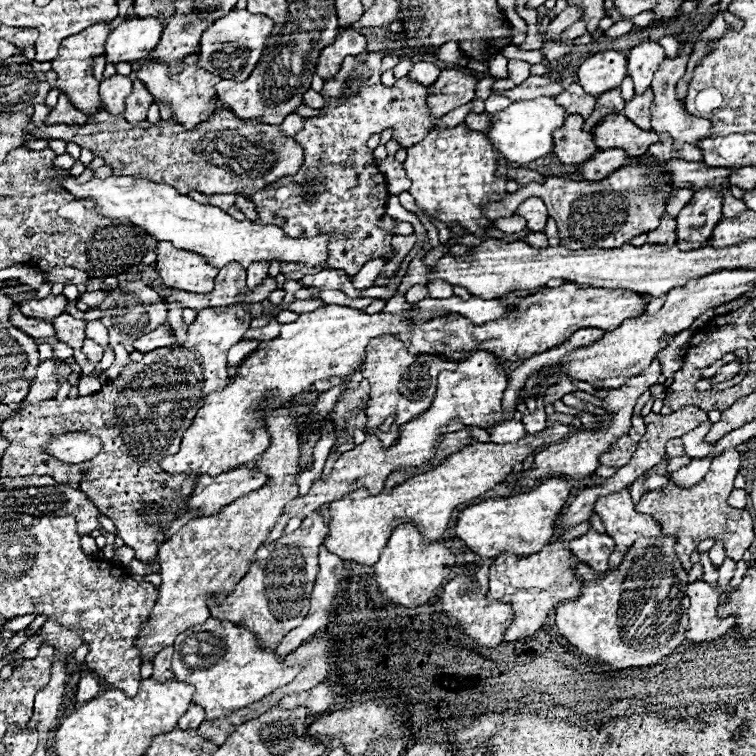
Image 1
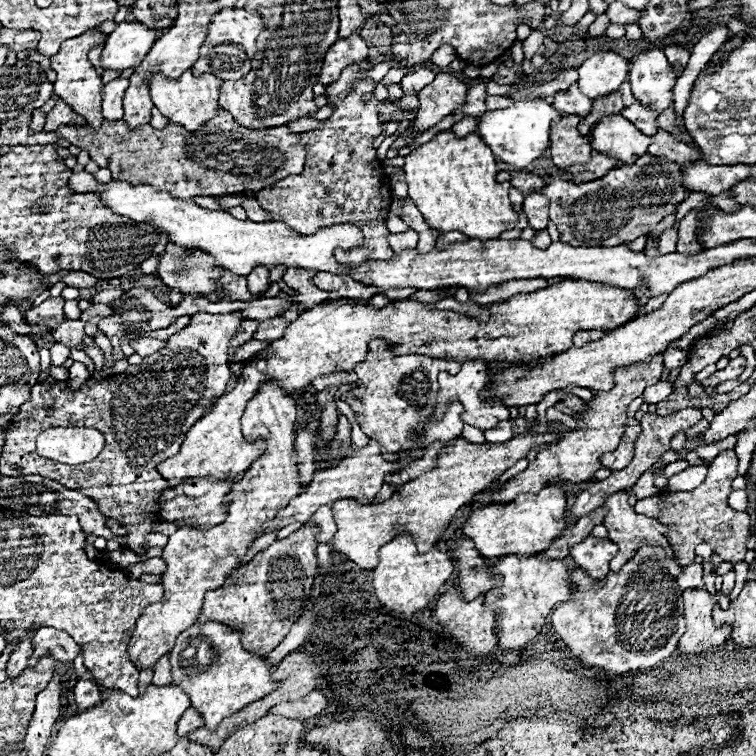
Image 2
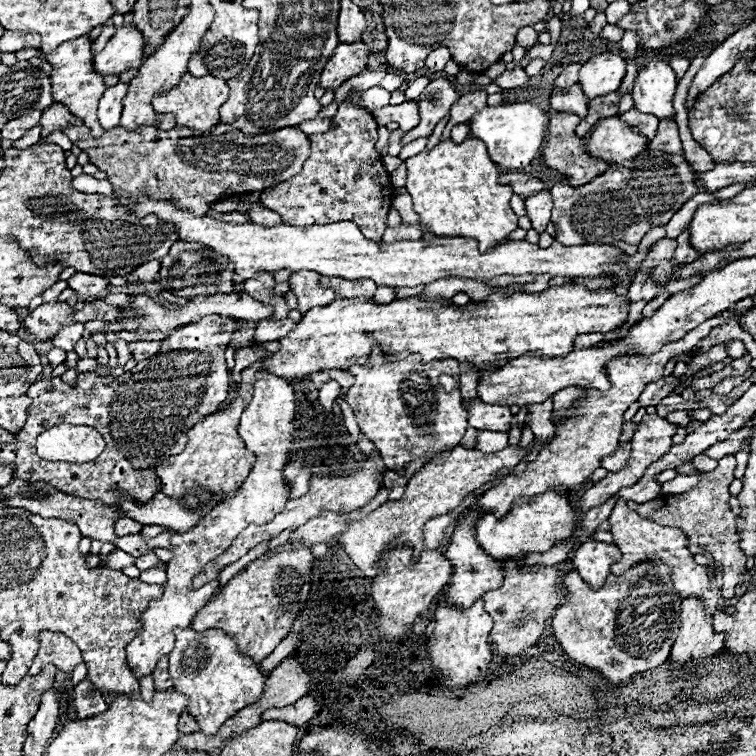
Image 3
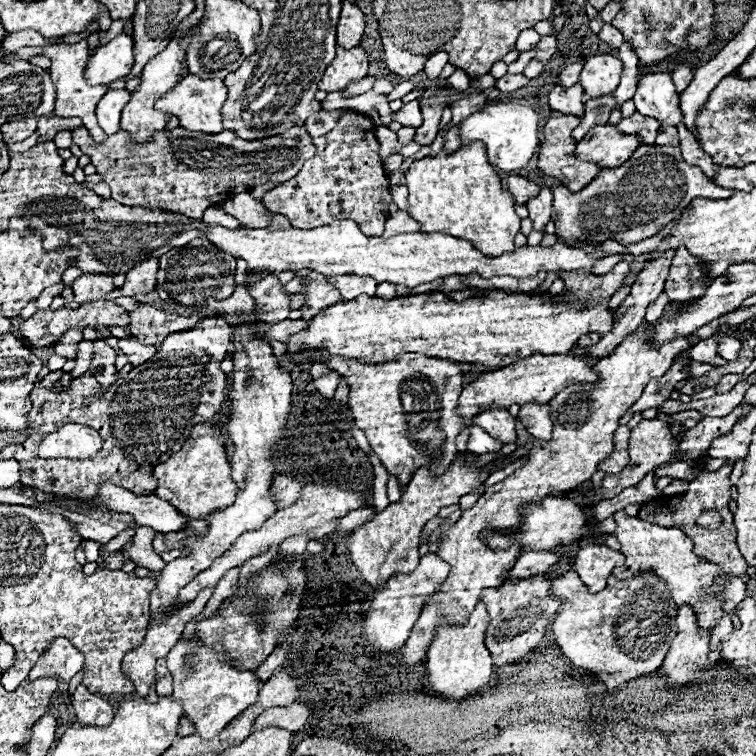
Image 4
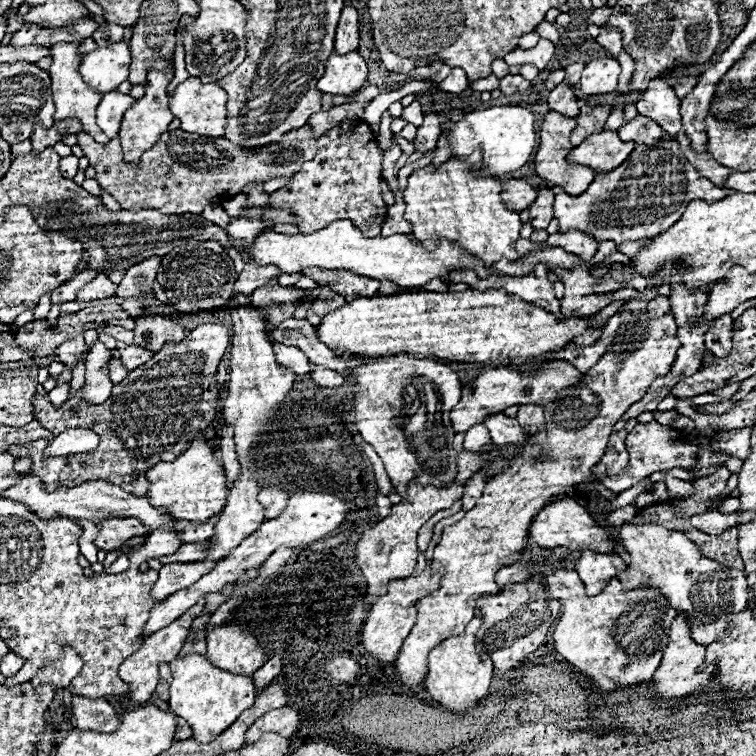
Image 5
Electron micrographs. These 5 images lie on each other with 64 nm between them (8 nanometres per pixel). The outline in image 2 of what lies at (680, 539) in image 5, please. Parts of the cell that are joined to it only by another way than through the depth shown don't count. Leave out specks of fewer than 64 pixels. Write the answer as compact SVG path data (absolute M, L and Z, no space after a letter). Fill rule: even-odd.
M624 490L606 496L606 500L604 500L602 506L608 510L606 516L604 516L604 526L608 528L610 540L618 544L618 554L610 560L610 570L612 570L612 572L618 572L618 570L620 570L620 568L622 568L622 566L624 566L624 564L634 556L634 552L640 548L642 542L668 546L668 538L666 538L668 528L666 528L664 524L660 524L658 520L654 520L654 518L648 518L648 516L636 514L634 508L628 504L628 494L626 494ZM695 562L684 566L684 568L682 568L682 574L680 574L676 580L678 580L678 588L680 588L680 590L686 590L686 588L704 588L702 566Z

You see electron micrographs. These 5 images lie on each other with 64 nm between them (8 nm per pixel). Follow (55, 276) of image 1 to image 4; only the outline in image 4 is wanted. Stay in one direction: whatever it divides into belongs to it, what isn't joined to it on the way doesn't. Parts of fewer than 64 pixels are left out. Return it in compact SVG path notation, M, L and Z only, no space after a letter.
M82 274L70 286L74 290L78 304L90 302L90 300L100 300L116 288L112 284L112 278L104 276L104 274Z

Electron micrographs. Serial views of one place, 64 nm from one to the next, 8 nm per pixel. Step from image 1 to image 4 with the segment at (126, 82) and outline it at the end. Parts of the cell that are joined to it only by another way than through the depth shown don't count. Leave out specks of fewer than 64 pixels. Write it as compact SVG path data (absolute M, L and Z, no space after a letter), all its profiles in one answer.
M108 88L108 92L102 96L96 108L96 116L98 116L100 128L106 134L114 134L120 130L120 112L128 102L130 102L130 92L124 88L118 88L118 90Z

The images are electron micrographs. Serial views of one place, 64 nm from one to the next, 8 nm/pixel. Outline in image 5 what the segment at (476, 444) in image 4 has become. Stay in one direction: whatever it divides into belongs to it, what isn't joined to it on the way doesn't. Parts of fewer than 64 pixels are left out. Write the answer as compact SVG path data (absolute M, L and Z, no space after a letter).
M476 424L466 432L466 440L464 440L466 450L478 452L478 450L482 450L482 446L488 446L488 444L492 444L492 440L490 440L488 430L482 424Z

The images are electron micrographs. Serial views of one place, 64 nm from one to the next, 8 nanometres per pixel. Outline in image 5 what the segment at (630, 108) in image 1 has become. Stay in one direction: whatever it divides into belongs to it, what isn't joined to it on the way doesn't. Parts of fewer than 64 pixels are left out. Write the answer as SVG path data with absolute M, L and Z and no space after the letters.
M638 114L634 120L624 122L618 128L618 134L622 140L634 140L636 144L656 144L662 136L662 128L658 128L654 120Z

